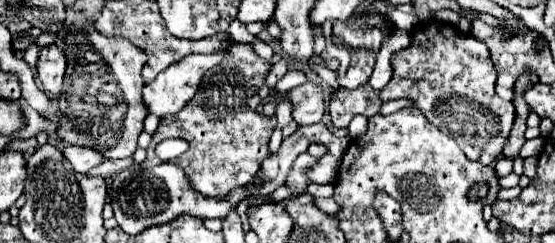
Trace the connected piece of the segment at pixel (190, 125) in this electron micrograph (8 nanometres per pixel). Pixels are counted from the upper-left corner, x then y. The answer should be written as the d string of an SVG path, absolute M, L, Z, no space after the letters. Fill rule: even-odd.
M235 42L221 66L207 70L191 102L187 102L187 106L179 114L161 118L153 140L149 142L149 156L141 164L141 168L151 168L161 162L155 154L155 146L161 140L183 138L189 142L189 148L183 156L171 162L179 166L187 174L187 178L191 178L191 186L195 186L199 194L225 196L233 188L251 182L261 168L263 158L267 158L269 154L267 144L277 120L275 116L265 116L263 112L253 110L247 102L261 90L269 70L271 64L265 62L251 44Z

